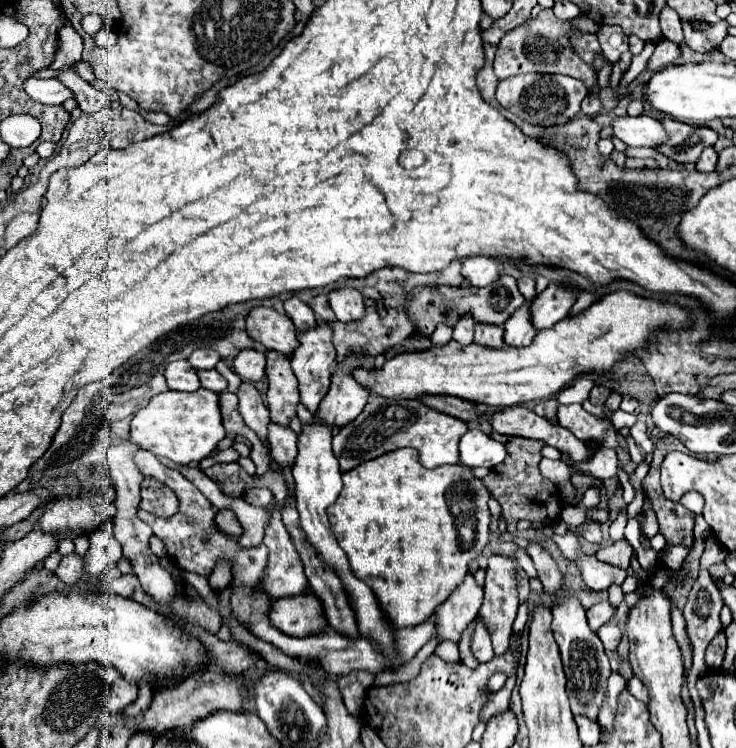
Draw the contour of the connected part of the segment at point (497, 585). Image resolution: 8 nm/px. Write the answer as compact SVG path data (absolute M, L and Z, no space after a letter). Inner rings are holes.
M492 556L488 560L486 568L486 584L484 584L484 604L480 608L480 620L486 624L490 636L492 636L492 646L494 654L502 656L508 650L510 642L510 632L514 618L518 614L518 592L516 592L516 570L514 570L514 558L508 556Z

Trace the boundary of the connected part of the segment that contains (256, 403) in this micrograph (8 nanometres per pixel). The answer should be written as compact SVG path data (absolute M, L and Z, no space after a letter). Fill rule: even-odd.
M244 382L244 384L240 384L240 390L236 392L236 396L240 400L238 412L242 414L246 426L250 426L258 434L258 438L266 438L268 436L266 424L270 422L270 414L262 402L260 392L250 382Z

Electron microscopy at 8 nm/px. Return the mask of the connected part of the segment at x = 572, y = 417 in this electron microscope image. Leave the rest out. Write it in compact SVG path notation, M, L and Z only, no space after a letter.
M560 404L556 422L568 428L578 440L596 440L604 448L614 448L622 464L630 462L630 454L618 448L616 430L610 420L602 420L602 418L588 414L580 404L566 404L566 406Z

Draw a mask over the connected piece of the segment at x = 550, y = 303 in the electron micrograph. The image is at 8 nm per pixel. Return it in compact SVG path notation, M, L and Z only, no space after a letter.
M550 284L542 294L532 300L532 324L536 330L550 328L568 316L572 304L576 302L576 290Z

